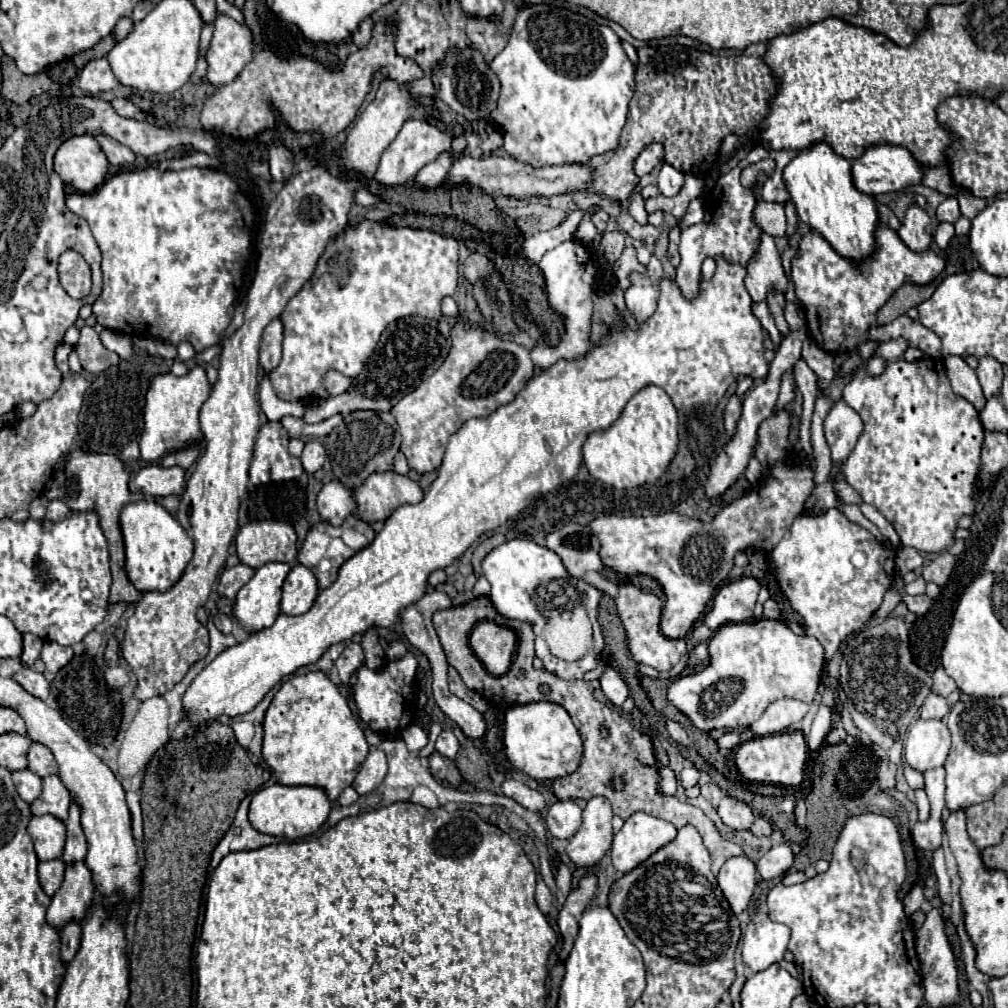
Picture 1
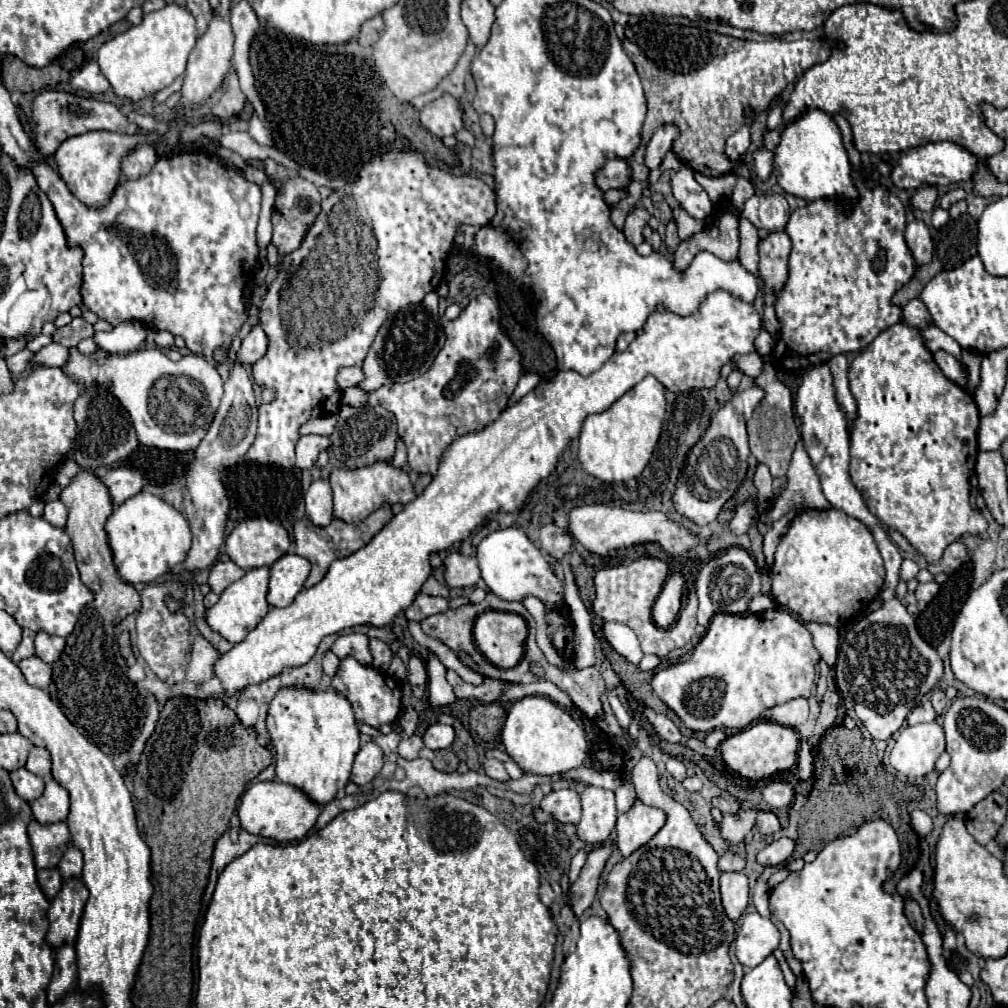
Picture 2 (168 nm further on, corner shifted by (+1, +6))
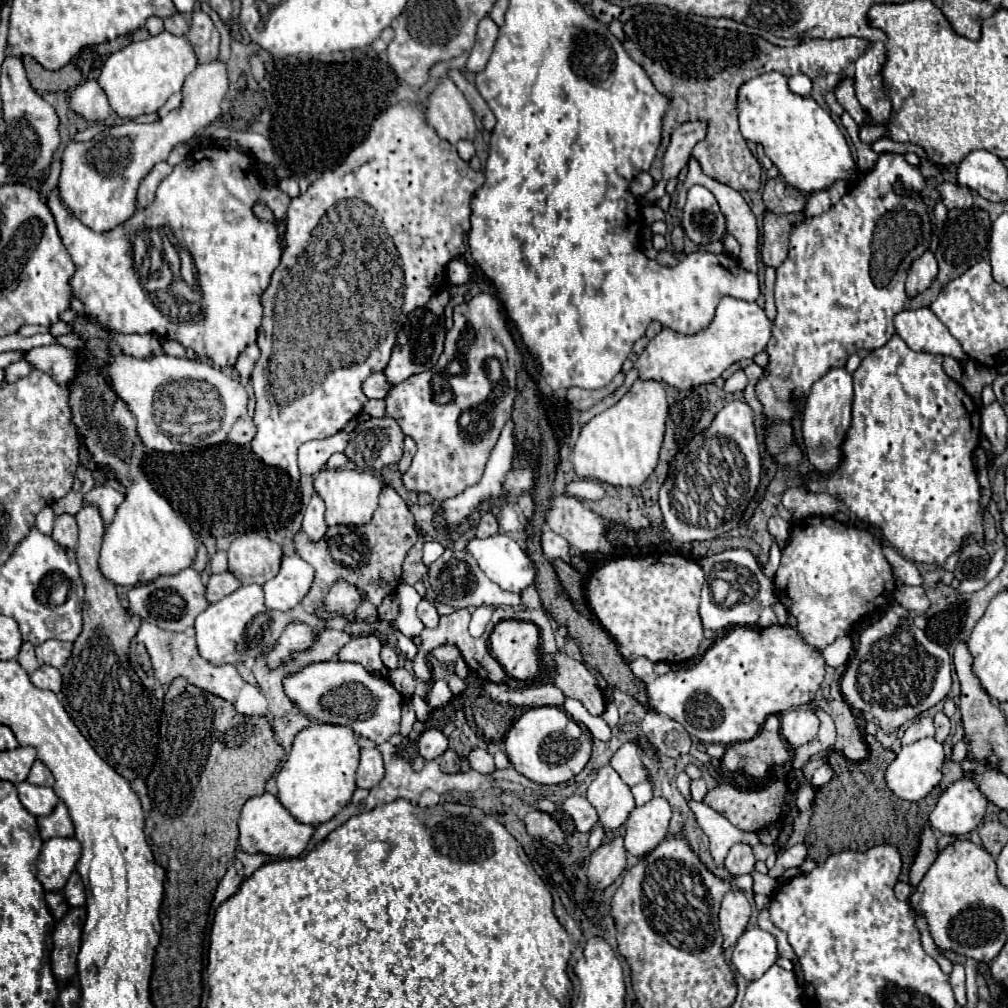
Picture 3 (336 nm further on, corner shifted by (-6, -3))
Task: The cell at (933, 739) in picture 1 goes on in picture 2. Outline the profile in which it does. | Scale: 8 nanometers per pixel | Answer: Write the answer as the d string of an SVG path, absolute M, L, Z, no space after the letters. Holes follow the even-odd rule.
M938 722L906 726L896 738L896 744L890 752L890 764L906 778L922 778L934 770L934 764L942 752L944 752L944 730L940 728Z

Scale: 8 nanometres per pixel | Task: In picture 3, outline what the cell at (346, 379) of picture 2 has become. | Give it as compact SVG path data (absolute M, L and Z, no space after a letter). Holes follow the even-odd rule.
M375 373L375 375L367 377L365 383L363 383L363 393L369 399L383 399L389 389L391 389L391 385L387 383L387 379L385 379L383 373Z

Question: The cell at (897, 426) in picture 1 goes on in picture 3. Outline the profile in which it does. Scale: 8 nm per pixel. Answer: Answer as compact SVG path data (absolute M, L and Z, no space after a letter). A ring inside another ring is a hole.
M893 335L883 347L871 351L859 365L859 369L853 373L853 385L855 385L855 399L853 399L853 421L847 431L847 439L843 443L843 465L841 471L833 477L819 477L813 483L805 483L805 489L811 493L829 493L839 495L843 503L849 507L853 515L857 515L861 521L871 523L881 529L883 537L909 561L915 563L935 563L943 565L949 555L957 553L963 547L965 539L983 541L985 539L985 527L983 527L983 505L981 505L981 487L977 481L977 469L975 469L975 449L979 447L979 423L981 417L971 401L971 397L965 393L965 389L955 383L945 371L943 371L943 355L929 355L929 353L915 353L913 349L903 343L899 335Z

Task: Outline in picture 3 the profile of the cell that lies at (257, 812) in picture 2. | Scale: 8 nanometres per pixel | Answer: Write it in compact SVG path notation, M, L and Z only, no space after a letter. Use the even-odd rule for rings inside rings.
M271 793L251 797L243 805L239 815L239 847L243 847L243 851L247 853L267 853L271 857L281 857L281 859L299 857L305 851L313 833L315 833L313 825L297 821L283 807L283 803Z

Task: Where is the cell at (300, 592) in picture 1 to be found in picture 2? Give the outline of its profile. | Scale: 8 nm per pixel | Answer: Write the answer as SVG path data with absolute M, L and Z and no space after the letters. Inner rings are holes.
M284 554L270 566L268 604L288 606L302 590L304 580L310 574L310 562L298 554Z

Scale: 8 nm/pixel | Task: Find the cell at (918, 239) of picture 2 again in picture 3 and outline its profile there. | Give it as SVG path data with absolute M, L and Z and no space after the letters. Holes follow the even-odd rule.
M927 249L923 255L919 255L913 261L913 265L907 273L907 283L905 283L907 295L915 297L915 295L923 293L931 285L935 275L937 275L937 261L935 261L933 253Z

